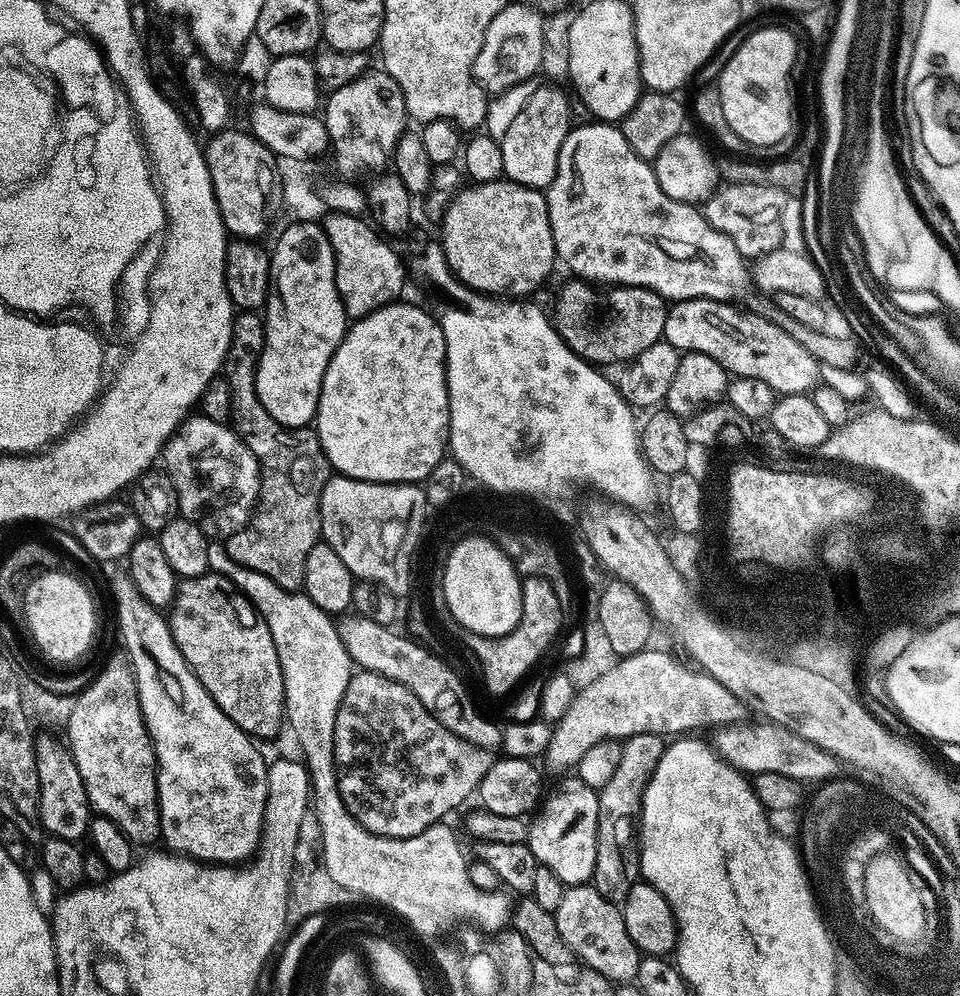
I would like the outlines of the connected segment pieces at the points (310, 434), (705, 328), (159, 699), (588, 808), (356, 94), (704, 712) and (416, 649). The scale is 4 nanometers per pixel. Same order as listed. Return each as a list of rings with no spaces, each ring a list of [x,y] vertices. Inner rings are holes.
[[[240,310],[232,321],[232,341],[224,359],[222,380],[228,383],[228,400],[232,403],[232,420],[230,427],[240,436],[246,447],[253,452],[260,464],[260,497],[256,503],[251,520],[244,528],[238,530],[226,540],[230,558],[242,566],[250,566],[250,570],[258,570],[258,574],[266,574],[266,578],[274,578],[278,586],[300,590],[304,587],[306,574],[306,557],[310,550],[321,543],[320,535],[320,503],[322,490],[330,475],[330,465],[322,450],[320,440],[311,427],[284,428],[262,406],[256,396],[256,361],[258,354],[264,349],[264,317],[256,310]]]
[[[677,300],[671,305],[666,314],[666,326],[664,327],[663,339],[668,341],[680,353],[701,352],[710,354],[714,362],[721,364],[732,376],[742,378],[759,378],[772,387],[777,394],[789,396],[795,392],[811,393],[817,387],[816,375],[822,372],[821,365],[786,330],[778,330],[774,322],[766,322],[766,318],[758,318],[753,312],[745,312],[737,305],[725,304],[723,300]]]
[[[138,586],[132,588],[132,632],[118,632],[119,639],[124,643],[123,651],[126,653],[129,664],[132,665],[132,673],[138,686],[138,702],[142,710],[142,718],[146,730],[150,734],[152,749],[156,755],[156,797],[160,807],[160,840],[163,841],[171,851],[181,855],[190,856],[193,860],[207,862],[209,864],[231,864],[233,866],[247,861],[256,851],[260,844],[260,831],[264,821],[264,811],[266,810],[266,794],[268,793],[268,764],[262,753],[256,749],[257,741],[248,733],[243,732],[236,723],[210,698],[206,686],[198,682],[198,678],[190,670],[186,658],[182,658],[182,650],[174,642],[174,638],[168,629],[168,622],[165,613],[159,608],[155,608],[142,594],[138,594]]]
[[[575,774],[565,775],[555,782],[556,789],[543,797],[538,811],[531,817],[526,843],[537,865],[551,870],[564,885],[586,884],[591,881],[596,865],[600,797],[597,789],[586,786]]]
[[[369,70],[354,82],[346,82],[346,86],[331,89],[329,96],[322,119],[334,152],[336,148],[338,155],[356,164],[387,165],[398,138],[406,130],[406,109],[398,82],[388,72]]]
[[[647,648],[640,652],[636,652],[634,655],[621,657],[614,666],[608,668],[605,667],[600,673],[597,673],[583,689],[577,691],[568,708],[565,710],[564,714],[561,716],[558,724],[554,724],[550,742],[547,744],[547,748],[543,752],[542,762],[544,762],[543,767],[545,771],[547,770],[554,774],[553,776],[562,776],[575,769],[575,766],[582,760],[583,755],[586,754],[590,747],[596,746],[598,742],[602,740],[625,740],[632,736],[637,736],[642,733],[650,733],[655,736],[663,736],[665,738],[676,738],[681,734],[692,734],[695,728],[708,728],[708,730],[715,730],[723,728],[725,725],[736,725],[741,723],[745,719],[746,709],[744,704],[738,699],[734,698],[734,694],[730,694],[730,690],[726,690],[726,686],[722,686],[722,682],[718,682],[713,676],[708,675],[707,672],[703,670],[695,670],[696,672],[691,672],[690,669],[686,668],[684,665],[679,664],[674,657],[668,652],[654,652],[654,649]]]
[[[344,614],[339,617],[336,630],[342,640],[342,646],[346,648],[346,654],[350,654],[353,665],[357,669],[366,672],[377,672],[402,686],[406,686],[434,714],[446,730],[458,734],[458,738],[466,738],[479,748],[496,750],[501,747],[501,725],[480,716],[472,696],[468,693],[466,685],[460,681],[460,676],[455,667],[447,664],[442,657],[428,651],[424,645],[417,643],[411,636],[392,632],[387,624],[370,622],[370,618],[359,614]]]

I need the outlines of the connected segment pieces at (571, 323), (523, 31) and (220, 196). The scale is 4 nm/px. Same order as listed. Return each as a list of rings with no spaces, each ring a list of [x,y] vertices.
[[[572,278],[569,281],[569,284],[563,286],[562,294],[556,300],[554,323],[557,334],[583,360],[587,360],[593,366],[620,363],[620,365],[623,365],[625,362],[632,361],[638,354],[642,354],[642,350],[647,350],[648,347],[654,346],[654,341],[652,340],[652,302],[639,304],[636,301],[639,296],[642,296],[641,289],[627,286],[612,286],[607,290],[597,290],[591,283],[579,278]]]
[[[509,2],[501,12],[494,14],[494,22],[486,26],[486,38],[482,38],[482,50],[478,50],[478,58],[474,58],[472,71],[485,93],[508,92],[526,83],[539,70],[544,60],[544,20],[541,13],[523,2]]]
[[[221,130],[204,148],[204,161],[210,170],[214,198],[222,214],[224,228],[236,238],[260,238],[268,224],[268,199],[278,184],[274,155],[255,136],[244,132]]]

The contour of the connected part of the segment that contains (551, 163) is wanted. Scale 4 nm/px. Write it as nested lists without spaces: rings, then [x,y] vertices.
[[[560,88],[534,89],[524,109],[509,122],[504,136],[499,137],[504,176],[527,188],[547,189],[556,177],[562,142],[566,142],[569,131],[567,94]]]

